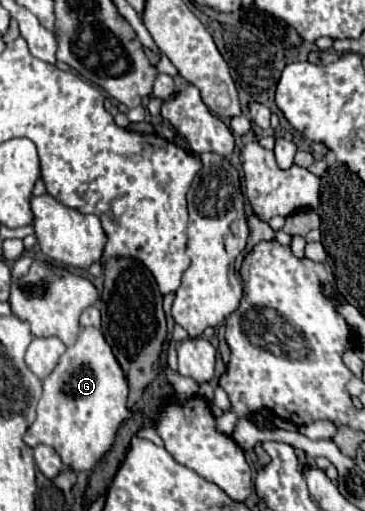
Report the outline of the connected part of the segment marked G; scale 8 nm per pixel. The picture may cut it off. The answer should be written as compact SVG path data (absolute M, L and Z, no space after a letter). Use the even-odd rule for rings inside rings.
M82 328L76 344L64 352L58 368L44 380L44 394L36 410L38 416L36 416L36 422L28 428L24 442L32 448L38 444L52 446L62 456L62 462L76 472L94 470L100 458L112 448L120 424L134 416L134 412L128 408L128 394L130 394L130 386L126 382L126 372L118 364L102 332L98 328Z

